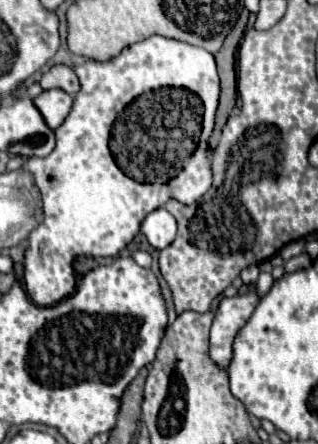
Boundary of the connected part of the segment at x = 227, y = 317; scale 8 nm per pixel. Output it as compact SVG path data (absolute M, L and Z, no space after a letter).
M249 284L249 290L245 294L221 300L213 318L209 344L209 354L215 364L229 366L229 360L233 356L233 338L237 336L237 330L245 324L245 320L253 314L257 302L259 294L255 284Z

